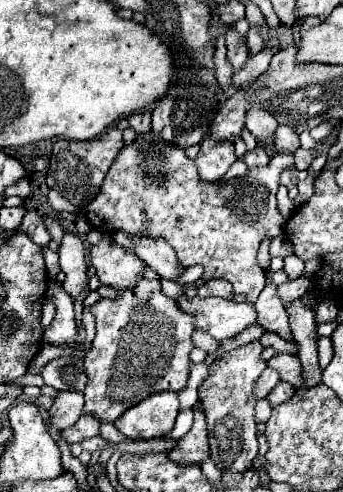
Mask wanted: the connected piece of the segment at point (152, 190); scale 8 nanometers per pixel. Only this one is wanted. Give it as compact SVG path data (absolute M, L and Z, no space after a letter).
M151 132L137 138L133 144L123 146L117 160L113 162L101 192L97 198L85 206L85 218L87 222L99 230L99 232L115 232L123 230L129 234L141 232L149 236L161 236L165 238L173 250L177 252L177 260L185 266L203 266L203 280L223 278L231 282L235 294L247 296L249 304L255 304L261 290L265 288L265 272L257 266L257 250L259 244L269 238L283 234L285 218L281 216L277 208L277 188L279 188L279 176L285 168L293 168L293 152L277 152L273 160L263 168L253 168L245 176L239 176L227 184L211 184L203 182L197 176L195 162L185 156L185 150L173 148L171 144L155 144L151 140Z

